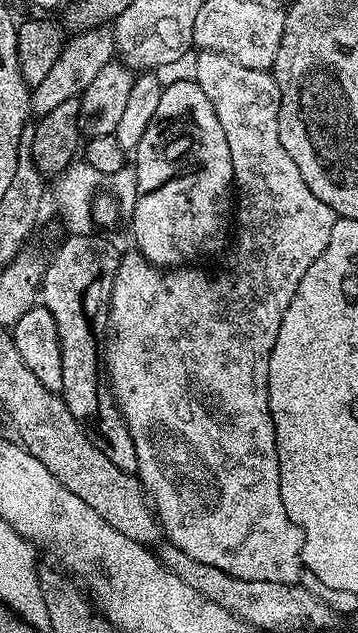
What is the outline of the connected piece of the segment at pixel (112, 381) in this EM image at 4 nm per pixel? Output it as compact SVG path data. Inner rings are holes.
M201 51L197 53L197 59L195 80L199 87L203 87L203 95L211 99L215 115L219 115L219 127L223 127L223 135L227 135L227 147L231 147L233 160L237 238L234 239L233 250L229 253L229 270L218 277L212 277L201 269L193 269L197 267L164 269L150 265L149 260L139 251L129 254L126 252L115 271L115 283L107 299L109 311L103 321L103 365L107 370L107 381L113 390L113 398L121 408L123 419L131 431L131 443L135 443L136 476L140 477L145 492L149 494L168 544L179 547L179 551L191 555L191 559L199 559L199 563L211 563L211 567L219 567L219 571L227 571L227 575L235 575L239 579L295 585L303 577L303 531L287 515L287 507L283 507L283 495L279 491L277 440L269 410L269 352L275 347L284 312L298 290L307 267L311 267L311 263L315 263L315 259L323 255L323 247L327 247L327 242L331 239L331 227L335 227L338 216L331 211L331 207L327 207L327 203L311 195L311 187L303 183L299 167L295 167L291 155L287 155L287 151L283 151L283 143L279 143L281 96L272 72L243 67L243 63L222 53Z

